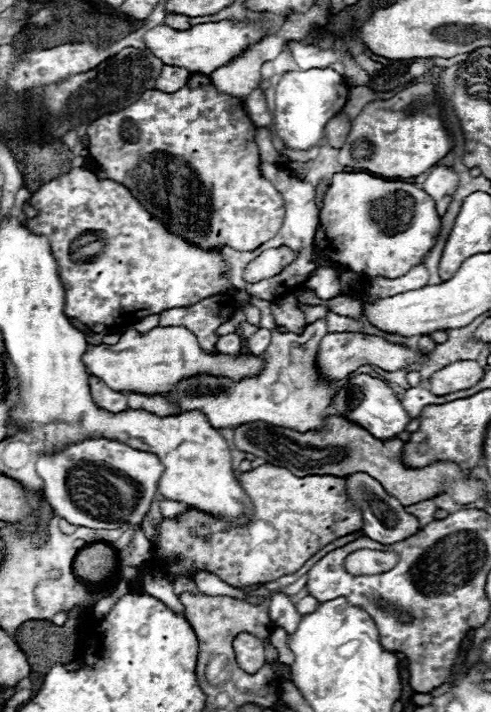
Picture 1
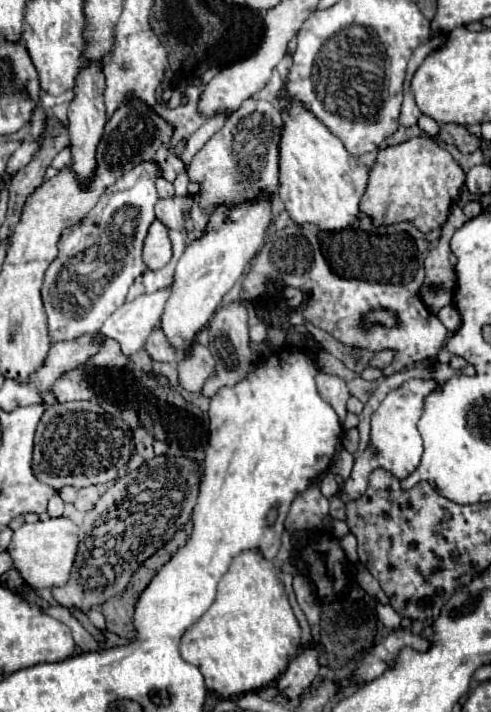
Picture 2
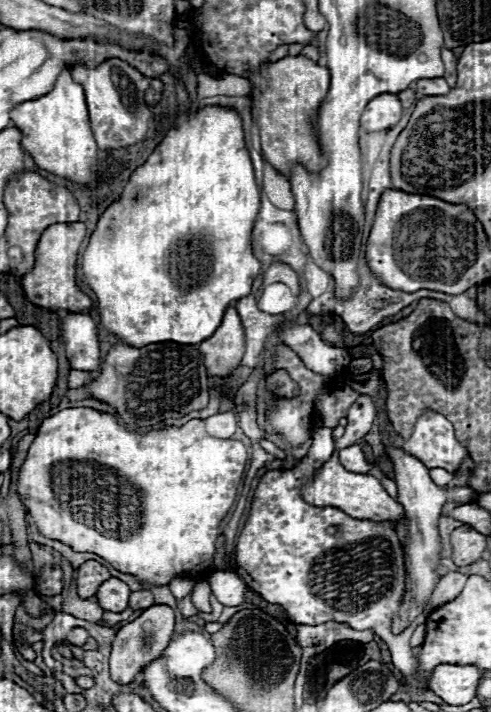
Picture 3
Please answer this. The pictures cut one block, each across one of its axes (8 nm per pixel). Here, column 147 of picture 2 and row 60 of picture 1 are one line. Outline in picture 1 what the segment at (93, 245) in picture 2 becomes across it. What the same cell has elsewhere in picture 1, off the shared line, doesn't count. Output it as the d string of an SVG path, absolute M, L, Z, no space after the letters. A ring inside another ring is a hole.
M262 18L260 22L252 22L252 20L208 22L208 24L192 26L190 30L174 30L164 24L164 26L156 26L150 32L146 32L144 42L146 42L146 48L154 56L158 56L164 64L186 68L192 74L210 76L210 72L214 72L214 68L220 68L222 64L230 64L230 60L234 60L234 56L240 56L242 52L246 52L246 48L250 44L258 44L260 40L264 40L268 36L270 28L272 28L272 20L268 20L268 18Z

